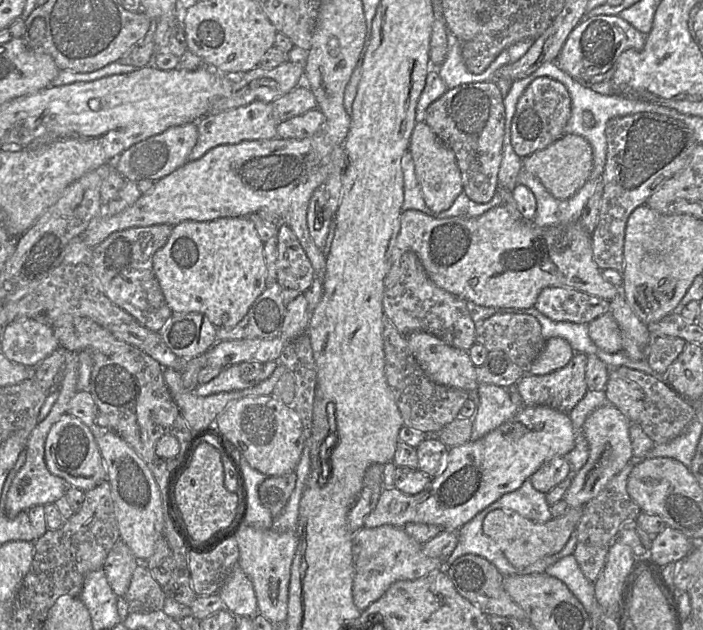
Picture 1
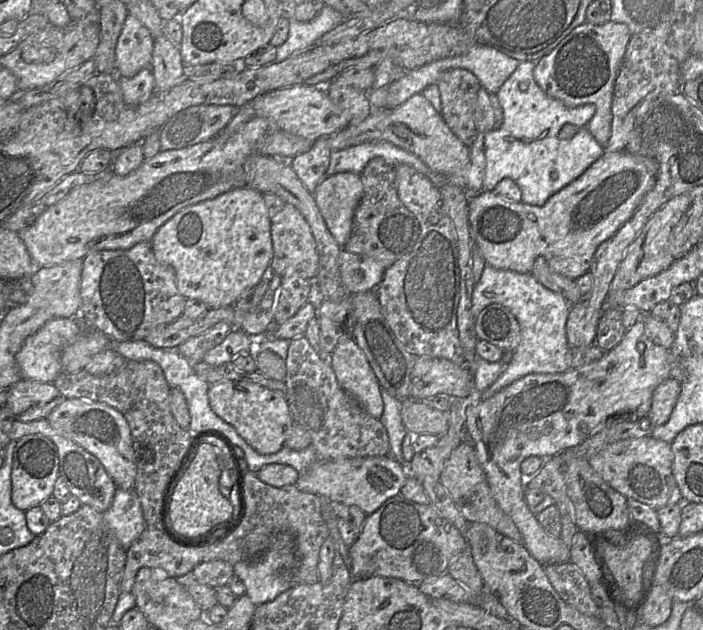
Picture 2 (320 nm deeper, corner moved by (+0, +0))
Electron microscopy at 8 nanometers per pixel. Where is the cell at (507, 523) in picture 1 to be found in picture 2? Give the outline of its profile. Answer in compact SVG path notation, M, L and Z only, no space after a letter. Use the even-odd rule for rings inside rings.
M645 436L609 444L590 457L589 463L614 490L658 510L666 505L684 503L672 473L673 459L669 443Z

